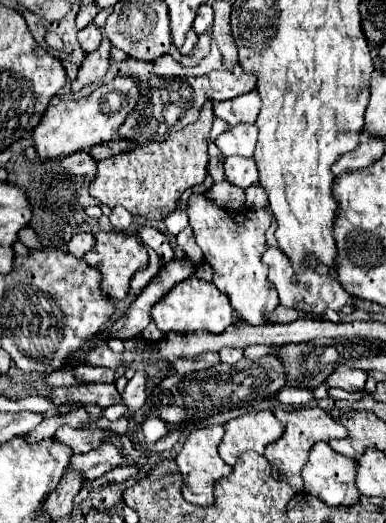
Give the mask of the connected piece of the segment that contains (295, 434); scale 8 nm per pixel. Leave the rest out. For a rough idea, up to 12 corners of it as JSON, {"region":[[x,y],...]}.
{"region":[[302,407],[272,413],[286,431],[266,447],[278,481],[302,491],[300,471],[318,441],[346,439],[330,413]]}

